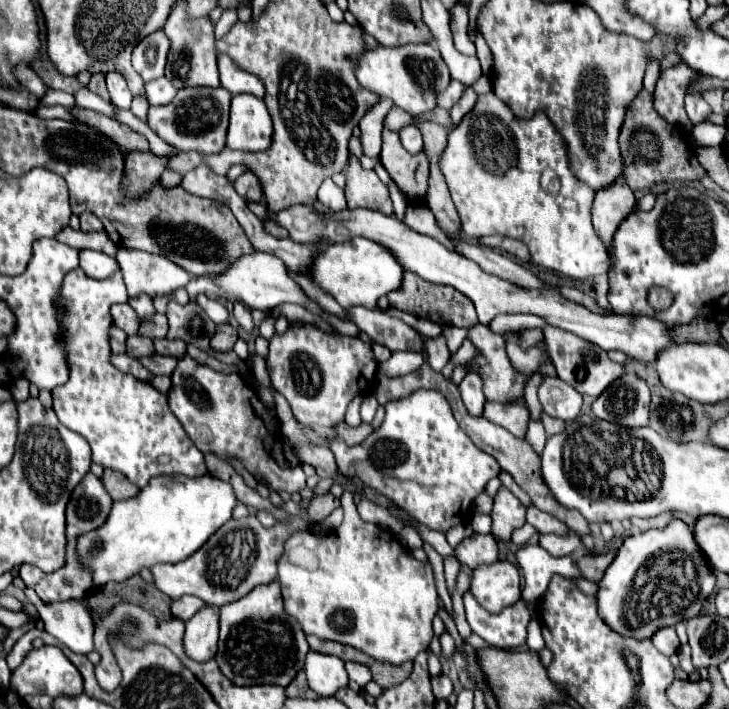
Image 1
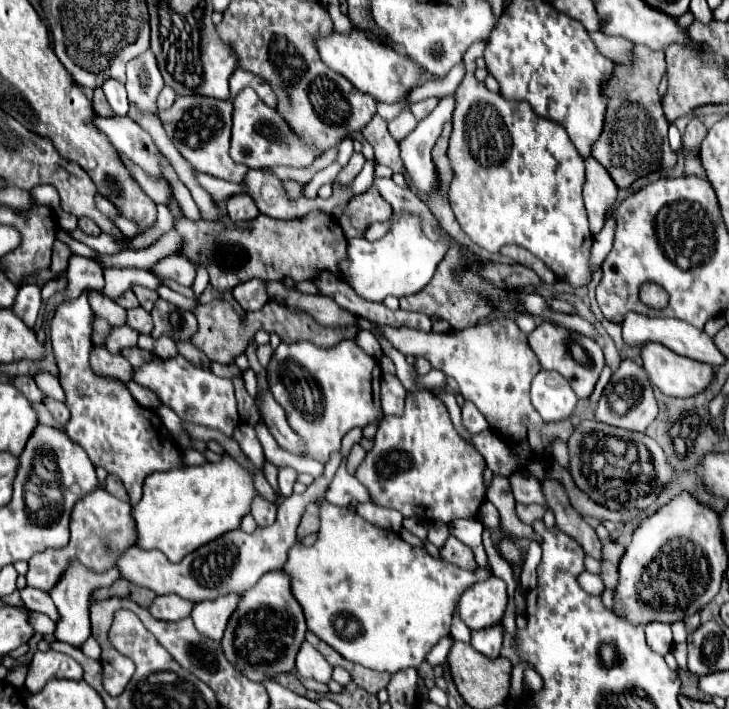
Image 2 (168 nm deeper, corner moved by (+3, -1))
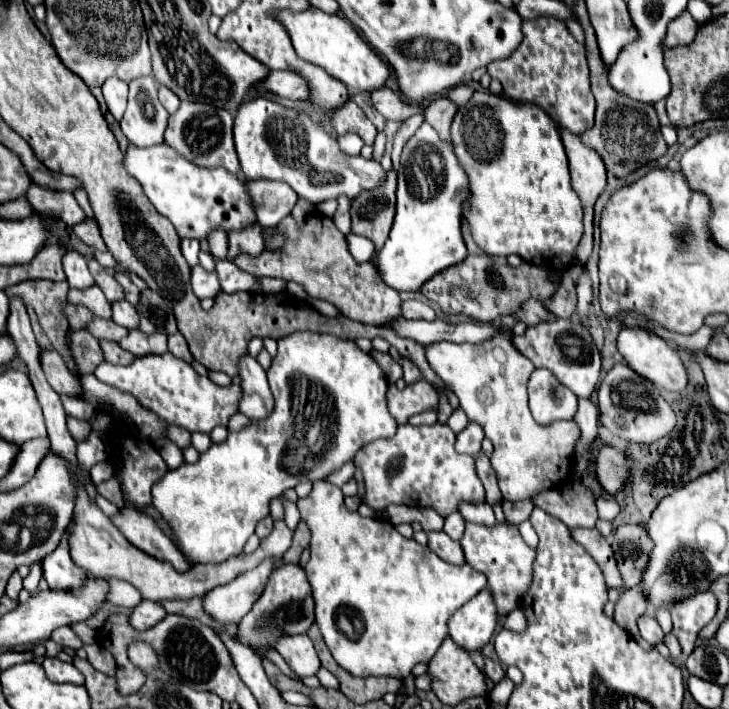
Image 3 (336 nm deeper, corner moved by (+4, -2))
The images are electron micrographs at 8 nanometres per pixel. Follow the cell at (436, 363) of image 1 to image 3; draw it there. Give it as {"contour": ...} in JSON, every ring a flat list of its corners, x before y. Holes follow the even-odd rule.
{"contour":[[395,356,401,364,403,364,403,372,405,372,405,376,403,376,403,380,407,382,407,384,413,384,413,382,417,382,417,380,421,380,423,376,421,376,421,372,419,372,419,368,411,362,411,360,405,360,405,358,401,358,401,356]]}

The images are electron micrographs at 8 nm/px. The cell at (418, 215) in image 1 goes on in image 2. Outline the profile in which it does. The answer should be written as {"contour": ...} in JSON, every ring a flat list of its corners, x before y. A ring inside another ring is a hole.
{"contour":[[392,217,386,223,374,223,374,225,370,225,368,231,364,233,364,237,366,239,380,239,380,237,384,237,384,231,390,227,390,223,392,223]]}

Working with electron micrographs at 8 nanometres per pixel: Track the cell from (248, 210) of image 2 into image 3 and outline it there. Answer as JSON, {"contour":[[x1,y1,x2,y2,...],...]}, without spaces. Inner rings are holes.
{"contour":[[255,224,253,228,247,228,243,232,231,232,229,234,227,258,233,260,233,256,239,256,241,252,245,252,249,256,259,256,263,252,263,236,261,236,259,224]]}

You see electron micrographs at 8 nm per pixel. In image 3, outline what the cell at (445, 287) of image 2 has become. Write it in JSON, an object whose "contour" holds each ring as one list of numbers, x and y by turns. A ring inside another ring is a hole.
{"contour":[[467,256,461,264,445,268,433,280,427,280,421,288,431,304,437,304,445,314,467,314,479,322,491,322,499,316,513,314,525,300,547,300,559,288,559,282,549,280,545,268,535,268,533,264,521,264,513,268,499,256]]}

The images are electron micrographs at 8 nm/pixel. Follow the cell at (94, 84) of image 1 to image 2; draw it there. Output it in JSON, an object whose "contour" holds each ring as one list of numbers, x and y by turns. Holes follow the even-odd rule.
{"contour":[[96,87,96,89,94,89,94,95,92,95,92,107,94,107,94,111,96,111,98,115,102,115,103,117,111,117,114,115,110,105,106,103,104,91,102,91,100,87]]}

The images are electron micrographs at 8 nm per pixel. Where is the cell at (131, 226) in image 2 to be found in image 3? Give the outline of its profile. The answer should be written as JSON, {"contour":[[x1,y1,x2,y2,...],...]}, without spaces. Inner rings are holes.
{"contour":[[33,184,27,192,27,198,31,202,31,206,35,208,35,212,53,212,57,214,67,226,73,226,77,224,79,220,85,218,83,210,79,208,79,204,73,200,73,194,71,192,65,192,65,190,51,190,51,188,45,188,45,186,39,186,39,184]]}

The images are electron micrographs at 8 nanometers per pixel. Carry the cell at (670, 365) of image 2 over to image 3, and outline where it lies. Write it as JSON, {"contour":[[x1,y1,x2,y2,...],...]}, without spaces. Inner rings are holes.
{"contour":[[621,328,617,336,617,350,639,376,647,378,657,388,681,392,687,386,687,372,677,350,669,342,665,342,661,336,657,336,655,332,645,330,645,328]]}

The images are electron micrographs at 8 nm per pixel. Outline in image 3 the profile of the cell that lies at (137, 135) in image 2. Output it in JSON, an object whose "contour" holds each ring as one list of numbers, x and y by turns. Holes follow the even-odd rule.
{"contour":[[129,144,125,168,143,186,149,202,175,226,181,238,207,240,213,230,229,234,257,224,255,204,245,190,245,180,225,168,201,168,191,160,185,160,185,156,175,152,169,144,151,148,137,148]]}

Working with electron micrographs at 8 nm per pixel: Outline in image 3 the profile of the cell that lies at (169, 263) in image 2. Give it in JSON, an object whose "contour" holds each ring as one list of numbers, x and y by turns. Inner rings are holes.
{"contour":[[195,266,193,268,191,284,193,284,193,292,195,292,195,296,199,300,215,298,221,292,221,284,219,284,219,278,217,278,217,272,207,272,203,266]]}

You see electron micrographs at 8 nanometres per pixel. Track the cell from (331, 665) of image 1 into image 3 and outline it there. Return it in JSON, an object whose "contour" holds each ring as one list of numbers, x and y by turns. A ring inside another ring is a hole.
{"contour":[[307,634,301,636,281,636,277,640,275,650,285,658,289,668,299,676,315,676,321,662,313,648,313,642]]}

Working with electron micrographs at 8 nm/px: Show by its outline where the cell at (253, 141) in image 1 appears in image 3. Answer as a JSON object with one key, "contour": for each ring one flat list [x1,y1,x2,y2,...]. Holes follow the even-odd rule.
{"contour":[[255,98,253,102,245,102,235,116,235,126,233,126,233,136,235,136,235,150,241,162,241,172,245,180,277,180,289,184,299,198,309,200,311,204,321,204,325,200,333,200,339,196,349,196,355,198,363,190,373,190,385,182,385,170,381,168,379,162,365,160,363,156,347,156,341,152,339,144,335,138,331,138,323,126,315,124,309,114,285,108,273,100,265,98]]}

